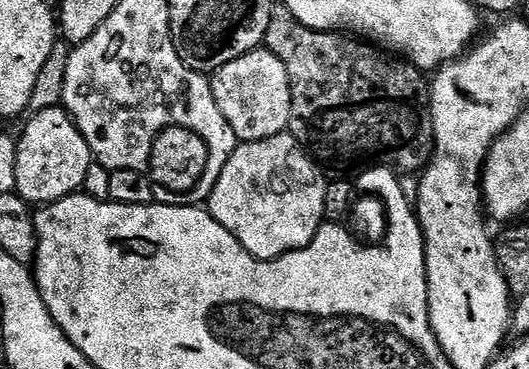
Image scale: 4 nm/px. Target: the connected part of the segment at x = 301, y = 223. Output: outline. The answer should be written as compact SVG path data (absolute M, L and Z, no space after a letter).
M289 134L264 138L263 140L247 140L235 147L228 158L216 186L208 201L208 211L224 230L228 230L257 260L275 260L289 252L300 250L312 242L318 229L324 223L324 194L328 183L322 177L313 156L303 148L296 137Z

